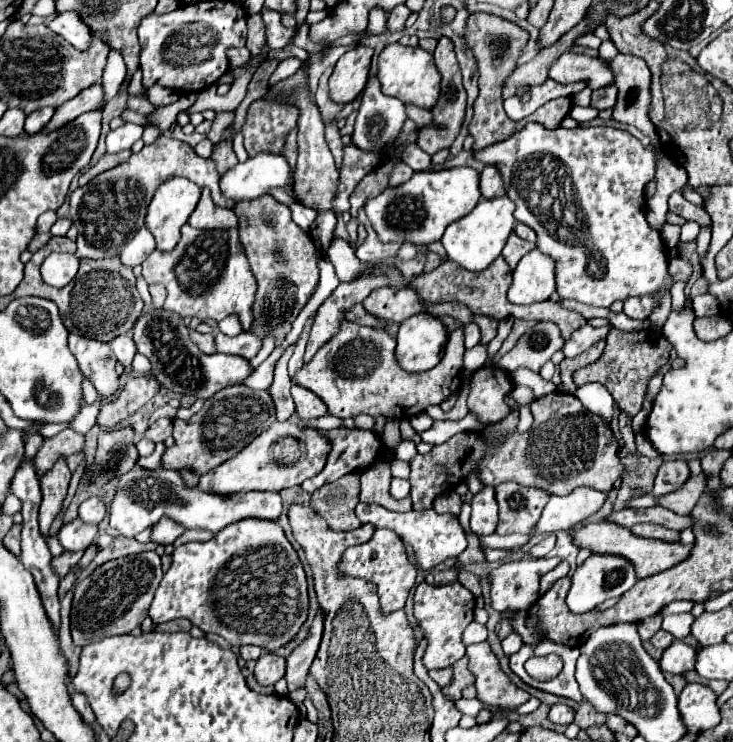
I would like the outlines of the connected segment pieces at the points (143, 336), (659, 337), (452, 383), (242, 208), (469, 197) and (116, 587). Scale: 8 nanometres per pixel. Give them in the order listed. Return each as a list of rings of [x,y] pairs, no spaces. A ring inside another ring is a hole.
[[[146,307],[134,325],[132,339],[136,343],[136,349],[144,357],[148,357],[148,361],[152,363],[152,375],[162,387],[180,395],[196,395],[196,399],[210,399],[214,393],[228,385],[240,385],[252,373],[248,361],[238,359],[238,355],[204,355],[190,341],[188,333],[190,329],[178,313],[154,307]]]
[[[610,329],[610,335],[606,337],[606,349],[602,353],[602,357],[584,367],[578,369],[574,373],[574,383],[578,387],[586,385],[586,383],[602,383],[610,395],[614,397],[618,409],[622,413],[626,413],[628,417],[634,417],[640,409],[642,409],[642,401],[646,397],[648,391],[648,381],[658,373],[658,369],[662,365],[668,363],[670,359],[670,349],[672,345],[668,343],[668,339],[654,329],[642,329],[642,331],[620,331],[620,329]]]
[[[344,321],[338,329],[338,333],[326,341],[318,353],[304,363],[296,373],[294,373],[294,383],[300,387],[310,389],[312,393],[316,393],[328,407],[328,413],[340,417],[340,419],[348,419],[348,417],[356,417],[360,413],[366,413],[370,417],[386,417],[386,419],[402,419],[402,417],[414,417],[418,413],[422,413],[428,405],[438,405],[444,399],[448,399],[452,393],[456,393],[460,389],[460,373],[462,373],[462,355],[464,355],[464,329],[456,329],[450,333],[448,337],[448,347],[444,351],[442,361],[426,371],[426,373],[406,373],[398,361],[394,359],[394,343],[396,339],[390,337],[384,329],[380,327],[362,327],[350,321]]]
[[[260,197],[254,201],[240,201],[234,209],[240,217],[240,239],[248,255],[250,269],[258,281],[258,293],[254,303],[254,325],[252,333],[264,339],[266,335],[274,335],[276,343],[280,343],[292,327],[296,315],[304,309],[310,293],[318,283],[318,265],[316,265],[316,243],[310,235],[306,235],[290,217],[290,209],[284,203],[274,201],[272,197]],[[264,219],[272,219],[276,225],[264,225]],[[274,249],[282,251],[284,263],[274,255]]]
[[[454,167],[442,171],[414,173],[410,181],[400,187],[388,187],[378,197],[370,199],[364,209],[372,227],[384,243],[414,243],[426,247],[440,241],[444,229],[468,215],[480,201],[480,175],[472,167]]]
[[[156,551],[112,559],[96,567],[88,577],[74,585],[70,631],[74,645],[88,645],[110,635],[130,633],[146,619],[146,611],[154,599],[154,591],[162,581],[162,565]]]

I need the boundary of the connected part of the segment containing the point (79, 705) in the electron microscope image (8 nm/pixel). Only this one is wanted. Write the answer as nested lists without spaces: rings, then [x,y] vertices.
[[[74,691],[74,693],[72,693],[72,705],[74,705],[76,711],[82,715],[84,723],[92,725],[92,723],[96,721],[96,717],[94,717],[94,713],[92,713],[92,709],[90,709],[90,703],[88,703],[88,699],[86,699],[86,695]]]

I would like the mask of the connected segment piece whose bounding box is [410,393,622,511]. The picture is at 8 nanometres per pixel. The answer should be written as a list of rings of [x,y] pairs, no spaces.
[[[566,393],[540,397],[530,405],[530,411],[534,415],[534,423],[522,435],[514,435],[512,431],[506,437],[486,439],[478,431],[468,431],[448,439],[444,447],[434,447],[426,455],[416,455],[410,461],[412,509],[432,509],[438,495],[454,489],[472,471],[476,471],[478,479],[488,487],[514,481],[518,485],[544,489],[550,495],[570,495],[570,491],[580,485],[608,493],[614,481],[622,475],[618,443],[612,429],[602,427],[602,419],[586,411],[574,395]]]

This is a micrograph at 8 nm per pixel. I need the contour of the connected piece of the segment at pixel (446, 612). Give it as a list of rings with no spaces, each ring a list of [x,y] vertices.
[[[422,581],[414,593],[414,617],[428,639],[424,667],[426,669],[444,669],[454,665],[460,657],[464,657],[462,631],[474,619],[474,595],[462,583],[450,585],[430,585]]]

